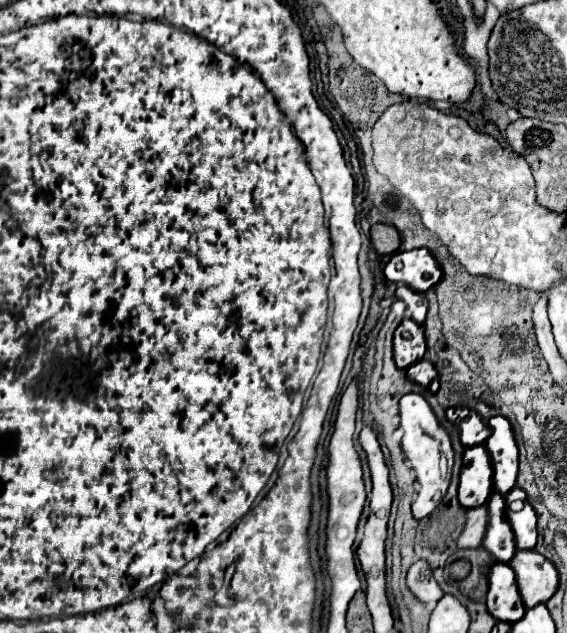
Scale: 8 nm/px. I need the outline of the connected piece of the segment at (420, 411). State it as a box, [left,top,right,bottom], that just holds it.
[400,393,452,519]

